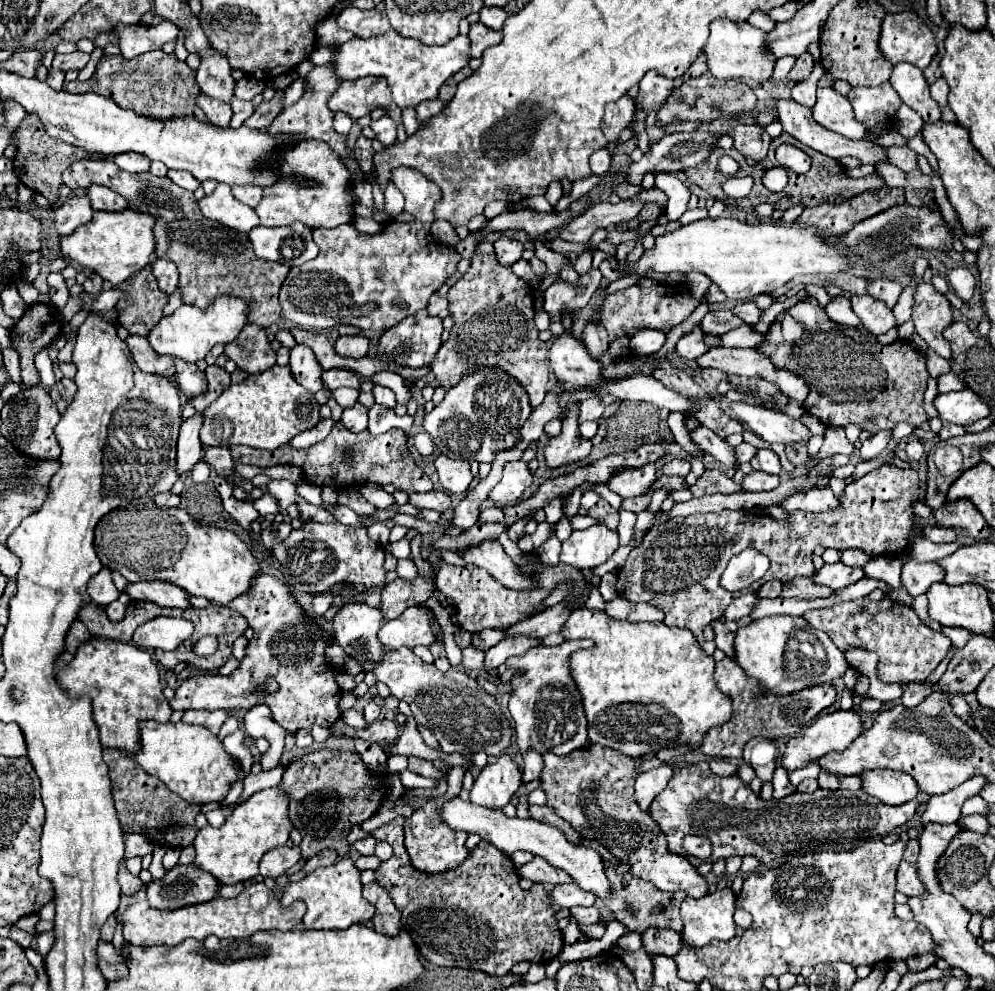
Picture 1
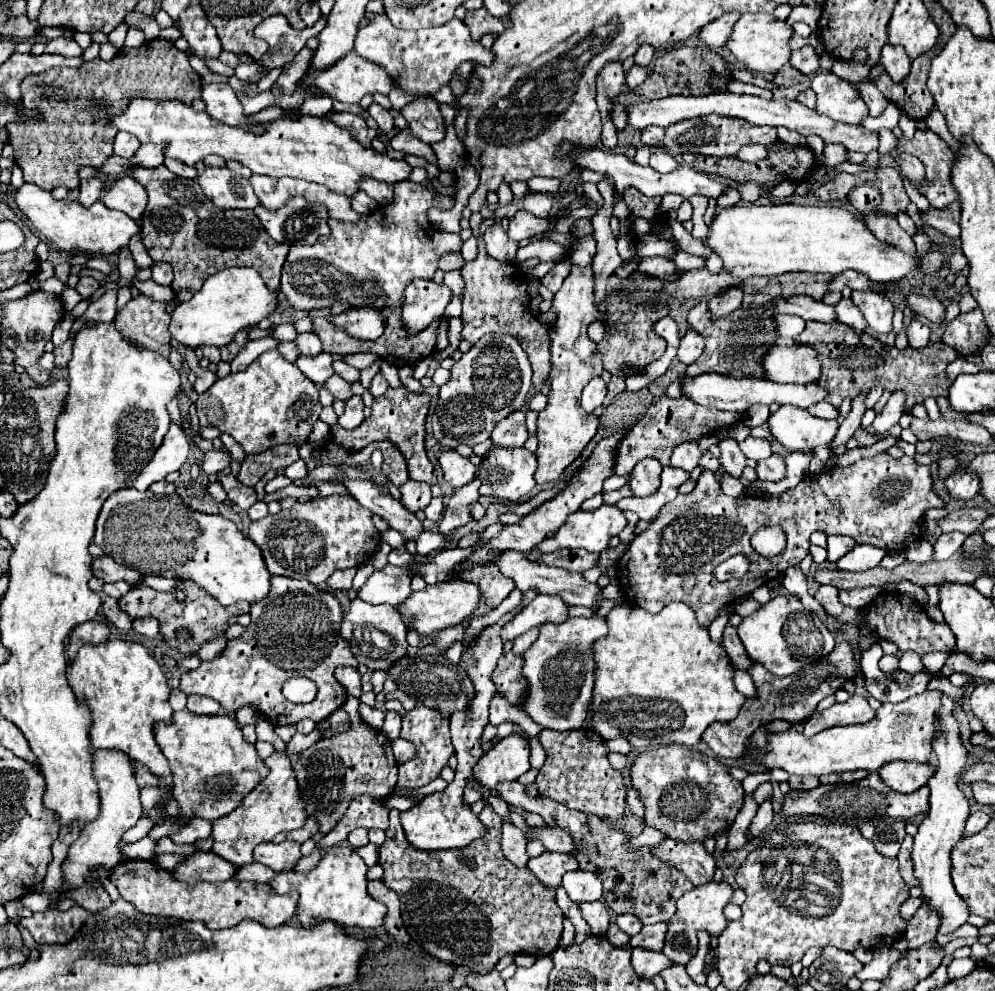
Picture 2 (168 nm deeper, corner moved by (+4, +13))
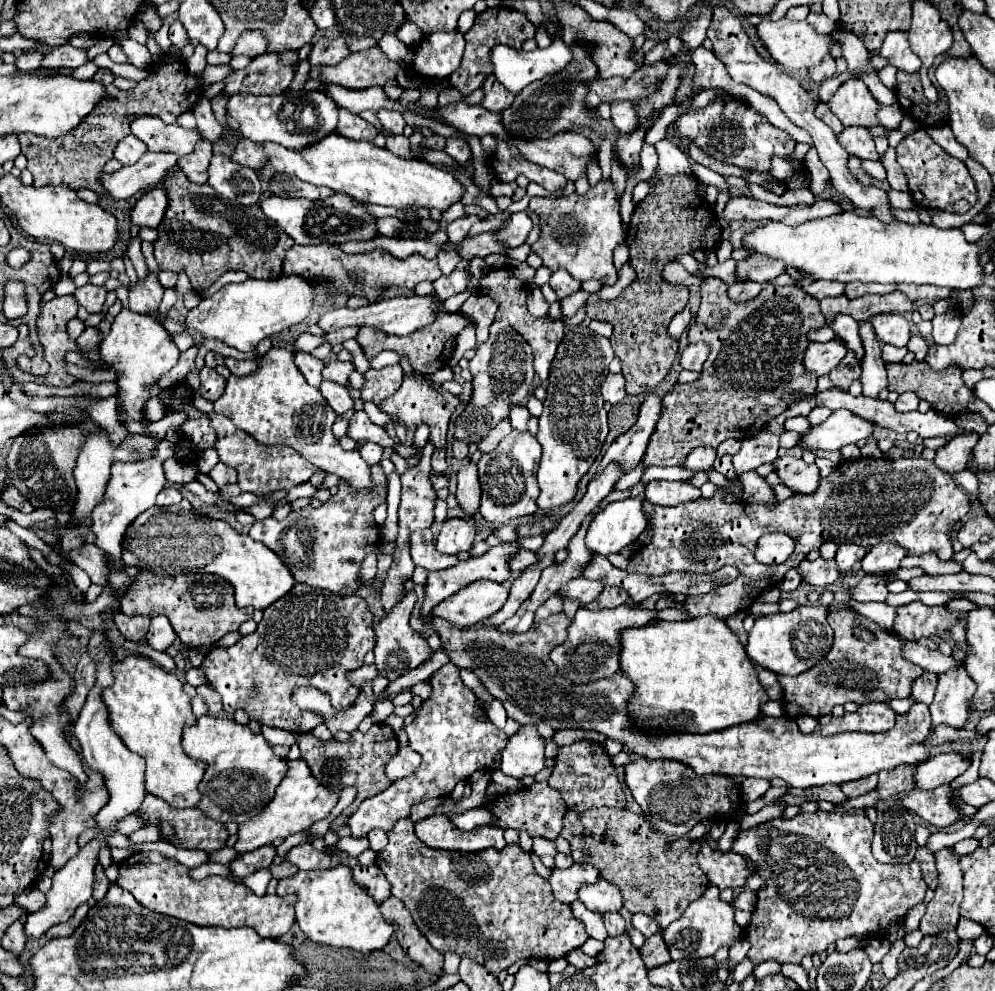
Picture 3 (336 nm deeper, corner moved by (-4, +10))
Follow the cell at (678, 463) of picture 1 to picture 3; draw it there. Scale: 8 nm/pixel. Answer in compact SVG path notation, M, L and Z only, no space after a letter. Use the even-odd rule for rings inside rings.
M703 446L703 448L695 448L687 454L687 460L685 460L685 468L687 470L693 470L693 472L699 472L699 470L709 470L713 466L713 460L715 460L715 448L709 448L709 446Z

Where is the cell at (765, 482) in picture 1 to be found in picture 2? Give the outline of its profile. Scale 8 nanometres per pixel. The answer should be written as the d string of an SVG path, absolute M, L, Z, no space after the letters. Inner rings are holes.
M773 453L771 457L757 463L757 475L761 481L781 481L785 477L785 461L781 455Z

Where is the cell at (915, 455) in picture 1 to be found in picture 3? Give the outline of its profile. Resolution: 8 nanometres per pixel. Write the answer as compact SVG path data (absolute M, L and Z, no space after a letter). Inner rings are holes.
M967 432L961 436L951 438L943 448L937 448L934 462L941 470L945 470L947 474L955 474L959 470L967 468L967 458L973 450L975 440L979 440L977 432Z

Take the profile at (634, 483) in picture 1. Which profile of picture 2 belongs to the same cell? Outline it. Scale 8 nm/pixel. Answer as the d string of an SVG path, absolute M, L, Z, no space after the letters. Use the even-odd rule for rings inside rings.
M643 459L633 471L633 479L631 479L631 489L637 497L649 497L653 495L659 485L661 485L661 471L663 467L659 465L657 459Z

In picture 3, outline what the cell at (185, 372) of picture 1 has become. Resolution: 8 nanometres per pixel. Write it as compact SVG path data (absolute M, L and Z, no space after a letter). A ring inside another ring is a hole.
M203 366L201 372L199 372L199 378L201 378L201 390L199 394L203 398L207 398L209 402L215 402L221 394L223 394L223 388L225 388L225 378L219 376L213 368L209 366Z

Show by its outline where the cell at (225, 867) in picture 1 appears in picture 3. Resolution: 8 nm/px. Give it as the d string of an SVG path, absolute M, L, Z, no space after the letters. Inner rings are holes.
M301 758L299 760L287 760L287 766L289 766L289 770L287 770L285 778L277 786L275 796L263 808L263 812L259 816L239 824L239 832L237 832L239 838L235 844L235 850L239 854L257 850L257 848L267 846L267 844L273 844L277 838L285 840L291 834L307 830L313 822L327 818L329 812L333 810L333 806L337 804L339 792L331 792L331 790L319 786L319 782L315 782L315 778L309 774L311 770L307 768L307 764Z

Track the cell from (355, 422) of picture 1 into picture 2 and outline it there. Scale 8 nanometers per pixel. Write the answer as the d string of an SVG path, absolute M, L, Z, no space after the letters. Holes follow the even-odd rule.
M353 395L349 401L345 401L345 413L339 417L339 425L343 429L355 429L363 423L363 399Z

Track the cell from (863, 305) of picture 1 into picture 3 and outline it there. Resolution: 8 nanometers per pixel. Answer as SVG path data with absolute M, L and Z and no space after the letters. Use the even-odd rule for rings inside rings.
M875 314L869 318L869 322L873 324L879 340L893 346L907 346L911 324L905 320L903 314Z

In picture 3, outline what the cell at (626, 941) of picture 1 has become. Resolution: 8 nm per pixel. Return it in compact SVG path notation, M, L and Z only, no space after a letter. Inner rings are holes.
M633 914L633 928L637 928L640 932L643 932L643 936L645 938L649 938L649 936L653 936L655 932L659 932L659 926L657 926L657 922L653 920L653 918L649 918L649 916L645 916L645 914Z

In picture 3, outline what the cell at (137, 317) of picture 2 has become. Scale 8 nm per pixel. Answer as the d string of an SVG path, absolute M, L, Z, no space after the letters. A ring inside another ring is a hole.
M149 272L143 282L137 282L129 290L129 310L137 314L155 314L163 298L163 286L157 280L157 274Z

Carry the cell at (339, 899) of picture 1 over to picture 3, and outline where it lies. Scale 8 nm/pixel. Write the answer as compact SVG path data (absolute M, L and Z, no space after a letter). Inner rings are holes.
M345 864L327 870L297 872L291 878L283 878L279 880L277 894L297 894L297 924L313 942L353 948L357 952L371 952L381 950L393 934L393 926L383 918L377 902L371 898L367 888L353 880L353 870Z

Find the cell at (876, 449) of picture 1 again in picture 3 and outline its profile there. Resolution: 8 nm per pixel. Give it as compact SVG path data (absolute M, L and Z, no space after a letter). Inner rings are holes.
M903 392L895 402L895 410L899 410L899 412L911 412L917 406L919 406L919 398L913 392Z

